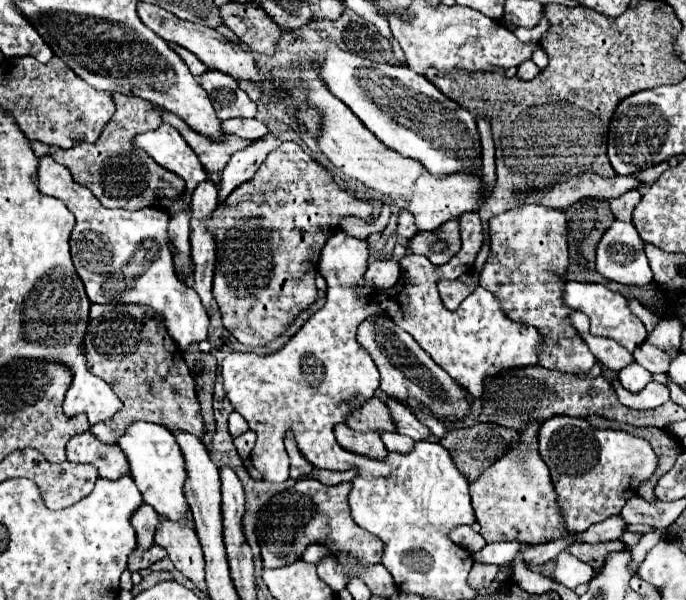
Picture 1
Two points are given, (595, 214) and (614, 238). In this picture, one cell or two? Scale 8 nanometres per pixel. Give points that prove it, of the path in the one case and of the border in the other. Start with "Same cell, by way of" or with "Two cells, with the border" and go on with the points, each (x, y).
Two cells, with the border (607, 281), (596, 270), (596, 248), (604, 232), (608, 231), (608, 228), (615, 219)

